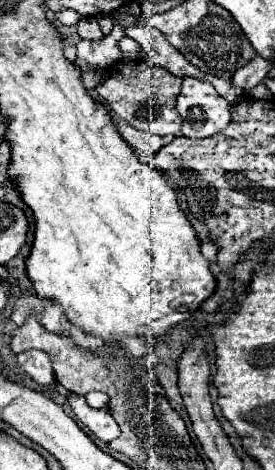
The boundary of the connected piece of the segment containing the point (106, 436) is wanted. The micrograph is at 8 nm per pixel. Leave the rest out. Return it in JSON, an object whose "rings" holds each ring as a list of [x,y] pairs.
{"rings":[[[73,393],[67,397],[67,403],[71,405],[71,409],[77,415],[77,419],[81,423],[85,423],[85,427],[95,437],[99,437],[101,441],[111,443],[115,437],[119,437],[119,433],[121,433],[119,425],[111,417],[109,409],[93,409],[93,407],[87,405],[83,395],[73,395]]]}

